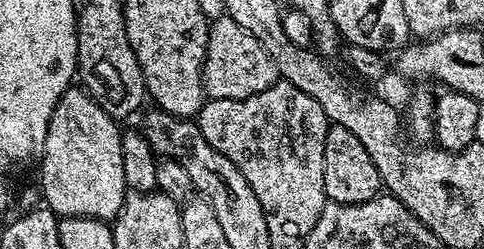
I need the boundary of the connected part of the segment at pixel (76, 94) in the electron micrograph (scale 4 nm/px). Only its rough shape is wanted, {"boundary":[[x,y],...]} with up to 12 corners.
{"boundary":[[81,87],[59,99],[39,193],[63,217],[125,206],[122,130]]}

